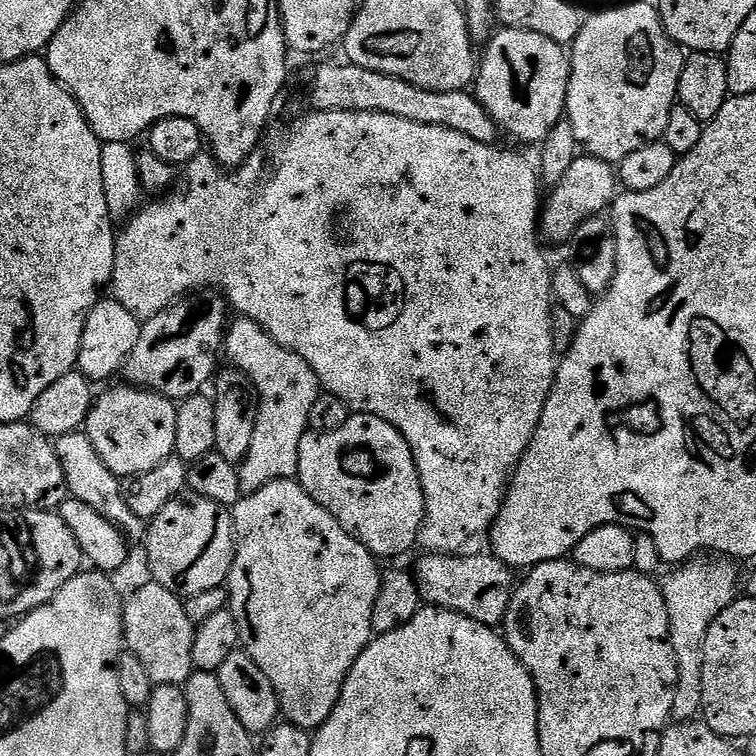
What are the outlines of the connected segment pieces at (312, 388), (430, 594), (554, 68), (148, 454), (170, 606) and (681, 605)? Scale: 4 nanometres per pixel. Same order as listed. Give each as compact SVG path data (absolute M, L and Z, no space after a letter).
M247 318L231 321L222 348L250 379L259 405L253 441L238 468L241 493L256 492L275 480L293 479L298 473L300 443L309 431L311 407L322 395L320 380L297 352L283 348L263 326Z
M424 554L414 567L416 589L420 592L421 601L433 608L445 608L463 616L474 618L489 626L496 626L503 621L506 610L512 601L514 591L513 569L503 564L495 554L488 556L464 556L465 554Z
M501 27L487 41L486 47L488 49L485 50L484 57L481 55L478 60L478 71L474 81L476 99L490 114L501 133L509 132L514 139L521 140L524 144L539 145L566 116L572 62L565 45L542 34L534 34L530 30Z
M123 387L112 388L95 397L88 411L86 431L106 467L118 477L131 478L154 470L158 462L174 455L177 405L167 396L149 392L147 388Z
M147 582L132 597L124 600L124 642L127 651L146 666L153 685L187 684L194 671L194 634L196 625L186 618L184 600L166 586Z
M688 562L677 567L662 580L662 591L668 611L668 639L672 642L674 658L678 666L678 682L674 694L672 720L694 720L702 712L702 650L704 639L718 614L732 605L737 599L735 563L696 564Z

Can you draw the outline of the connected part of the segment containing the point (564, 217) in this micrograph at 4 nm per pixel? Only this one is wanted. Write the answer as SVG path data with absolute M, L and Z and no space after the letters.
M587 154L577 155L573 164L547 193L542 204L542 236L552 244L567 245L578 226L590 217L603 213L618 195L618 176L613 165Z

